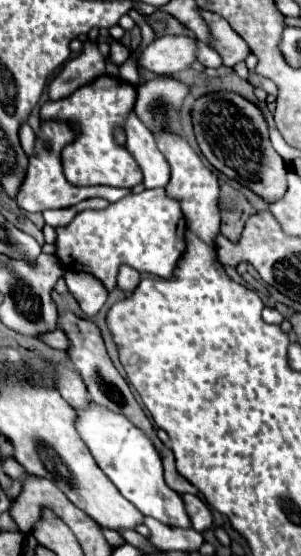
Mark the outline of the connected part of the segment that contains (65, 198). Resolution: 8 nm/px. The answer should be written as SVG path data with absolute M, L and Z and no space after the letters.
M42 121L40 123L40 129L36 133L36 143L34 143L34 155L28 157L28 171L20 185L20 191L16 195L16 205L20 209L30 211L30 213L44 211L44 209L66 209L66 207L72 207L90 197L102 197L102 199L114 203L128 195L128 189L112 189L112 187L101 185L74 187L72 183L66 181L66 177L62 173L60 153L64 149L64 145L70 145L76 139L76 135L78 135L76 125L66 123L66 121Z

